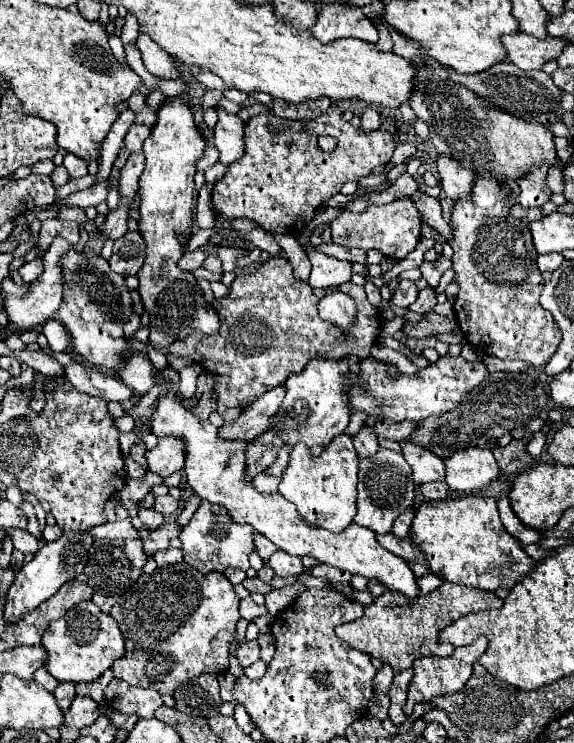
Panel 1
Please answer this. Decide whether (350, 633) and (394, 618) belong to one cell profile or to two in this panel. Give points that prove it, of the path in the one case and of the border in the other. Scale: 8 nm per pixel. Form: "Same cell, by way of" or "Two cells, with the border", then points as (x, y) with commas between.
Same cell, by way of (368, 628), (384, 627)

